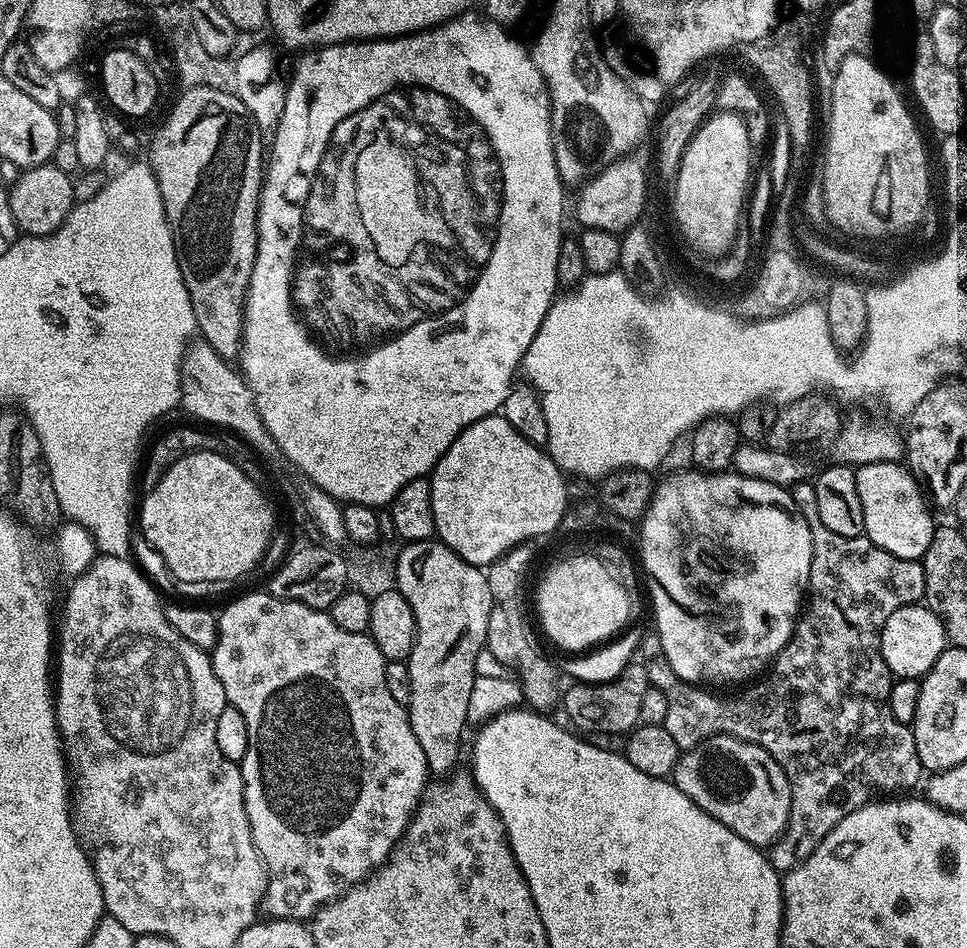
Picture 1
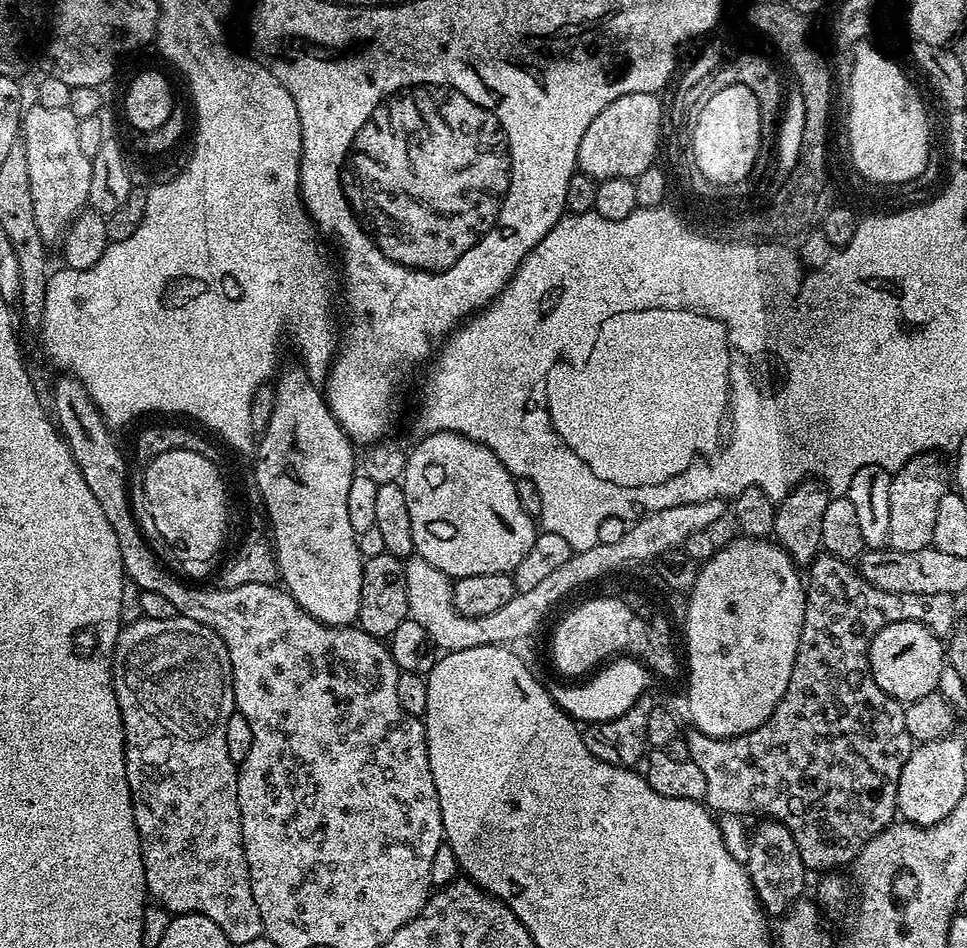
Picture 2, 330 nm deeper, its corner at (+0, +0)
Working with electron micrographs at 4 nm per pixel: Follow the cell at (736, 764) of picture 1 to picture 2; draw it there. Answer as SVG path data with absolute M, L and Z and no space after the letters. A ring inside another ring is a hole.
M761 819L756 829L751 829L748 837L748 856L746 867L748 881L760 899L760 907L772 918L780 918L796 900L805 895L804 875L806 869L798 854L798 846L794 842L792 832L778 820Z

